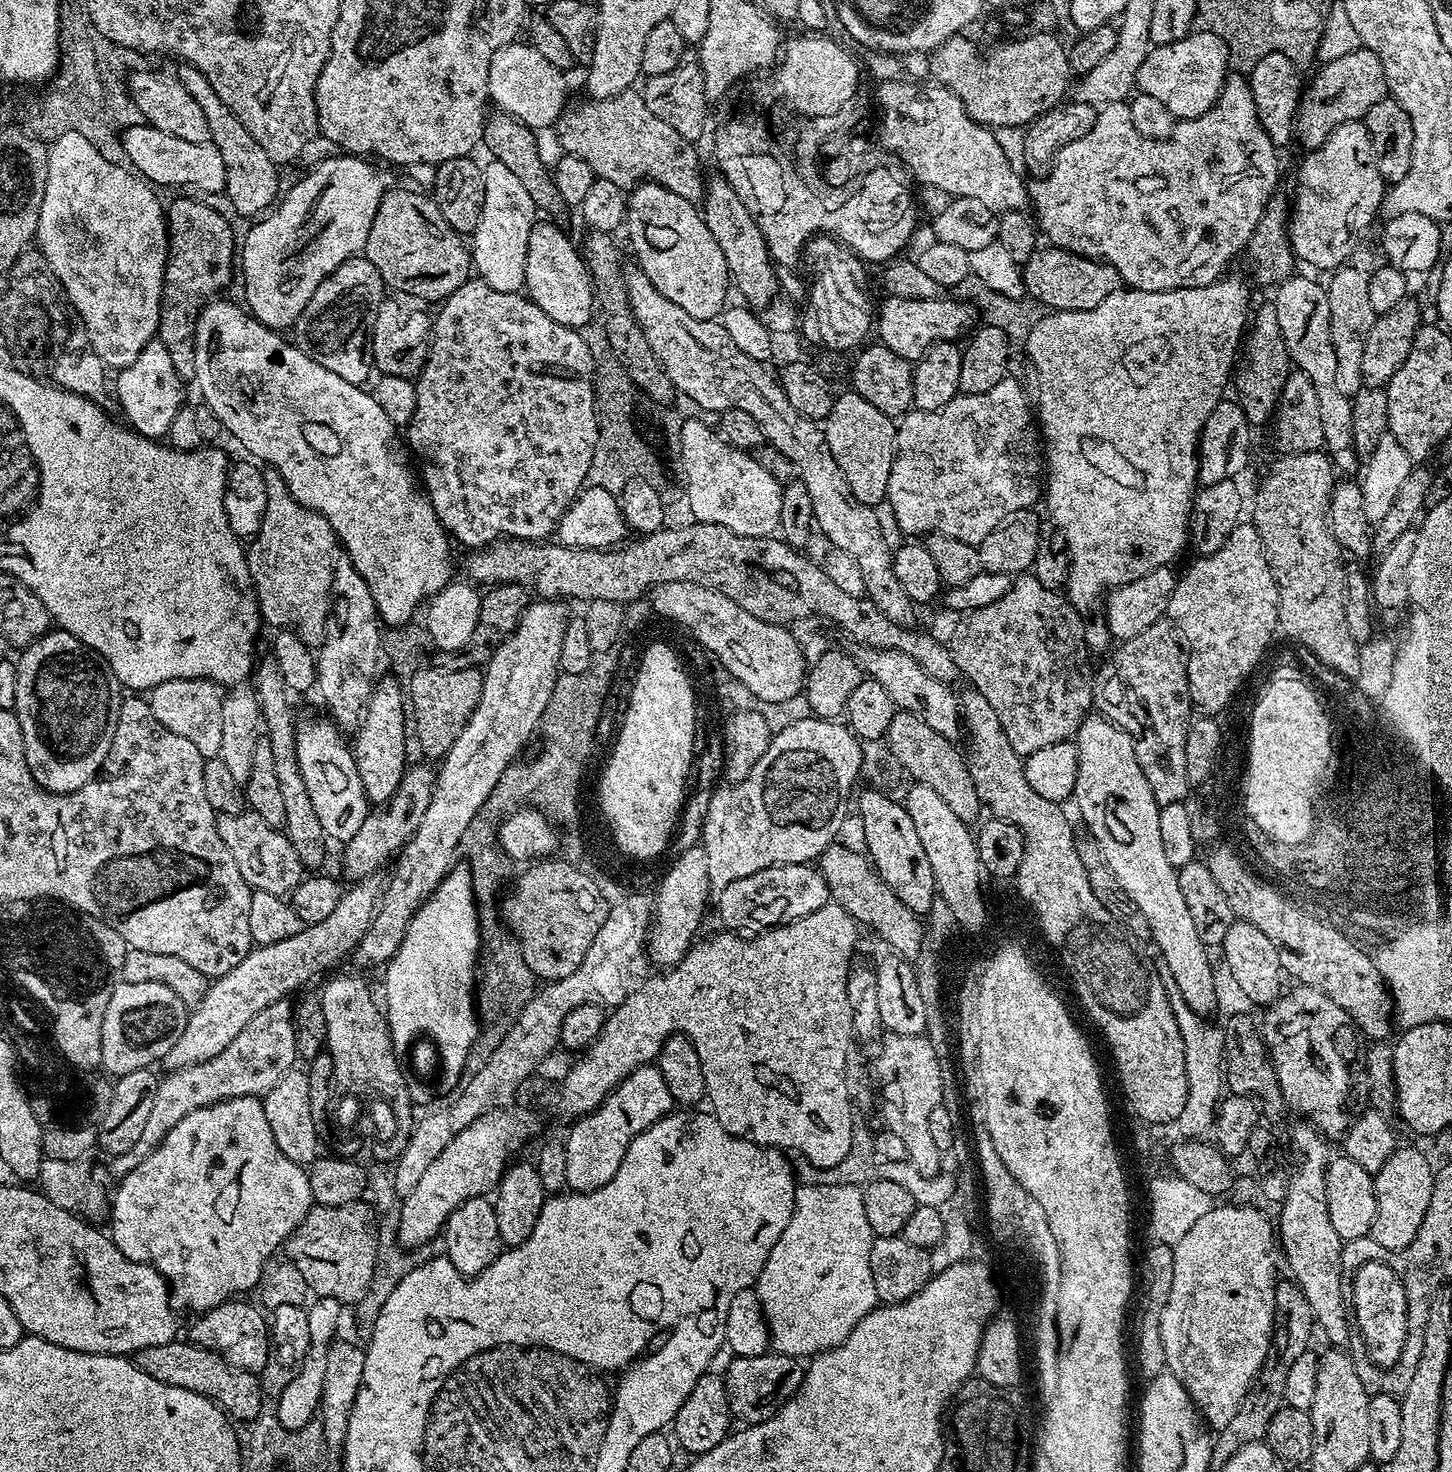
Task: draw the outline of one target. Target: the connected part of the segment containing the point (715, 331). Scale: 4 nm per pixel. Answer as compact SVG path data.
M668 304L666 312L654 310L654 318L656 320L634 319L642 326L673 389L689 396L698 407L713 414L728 412L732 408L750 414L750 418L758 422L765 441L786 454L786 458L790 458L795 466L799 483L804 483L804 488L812 499L812 518L819 535L821 532L829 540L827 543L831 547L846 550L846 554L850 554L854 562L858 562L858 570L862 570L864 591L876 604L879 612L886 613L895 623L911 625L917 609L906 590L902 590L898 578L894 578L893 549L888 548L884 528L876 517L877 509L854 498L838 462L830 452L821 425L798 414L798 410L790 406L790 398L786 398L779 379L775 375L767 376L764 373L765 365L761 361L742 354L742 350L738 350L738 346L730 342L726 330L716 320L699 320L686 314L682 306L670 308Z

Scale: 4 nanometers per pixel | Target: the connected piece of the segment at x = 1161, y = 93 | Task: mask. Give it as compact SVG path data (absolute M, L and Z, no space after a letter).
M1196 30L1172 45L1151 47L1139 67L1136 85L1143 95L1162 102L1179 121L1192 120L1215 106L1229 72L1230 51L1225 40L1213 32Z

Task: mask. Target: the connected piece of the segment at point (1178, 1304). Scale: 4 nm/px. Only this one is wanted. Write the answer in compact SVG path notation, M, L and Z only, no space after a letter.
M1214 1206L1210 1214L1202 1214L1190 1231L1173 1247L1174 1254L1174 1282L1170 1286L1170 1298L1165 1304L1161 1314L1162 1346L1164 1347L1164 1362L1167 1371L1176 1376L1178 1382L1190 1394L1196 1411L1200 1413L1203 1423L1209 1429L1219 1430L1230 1426L1230 1418L1238 1410L1242 1398L1248 1393L1250 1385L1255 1381L1257 1373L1264 1367L1264 1361L1270 1355L1272 1347L1272 1315L1274 1314L1274 1290L1278 1273L1276 1264L1272 1261L1272 1244L1274 1248L1274 1224L1267 1220L1256 1208L1220 1208Z

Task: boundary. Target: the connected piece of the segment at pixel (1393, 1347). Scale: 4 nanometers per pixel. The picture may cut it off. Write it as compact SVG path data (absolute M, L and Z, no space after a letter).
M1370 1260L1357 1265L1354 1280L1350 1282L1350 1300L1354 1302L1354 1324L1361 1334L1369 1358L1378 1366L1388 1368L1402 1356L1406 1338L1410 1335L1408 1326L1408 1299L1400 1276L1389 1264Z

